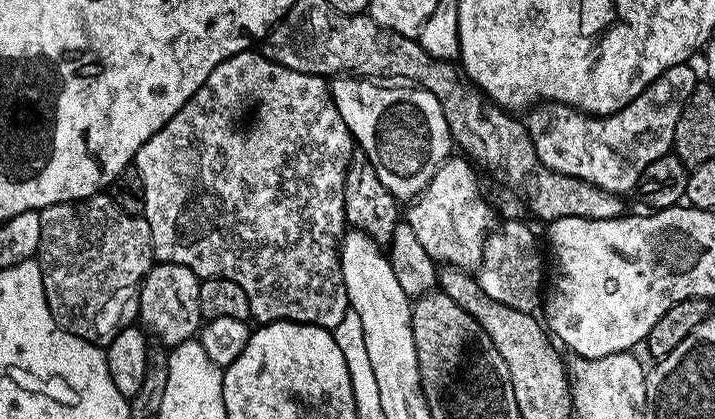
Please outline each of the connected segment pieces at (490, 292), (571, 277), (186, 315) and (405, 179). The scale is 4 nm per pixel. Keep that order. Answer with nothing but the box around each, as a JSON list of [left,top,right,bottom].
[[474,220,546,313],[542,208,696,360],[138,262,202,350],[330,78,454,202]]

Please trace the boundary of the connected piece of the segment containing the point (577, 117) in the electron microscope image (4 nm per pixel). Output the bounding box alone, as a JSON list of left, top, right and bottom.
[526,63,696,194]

